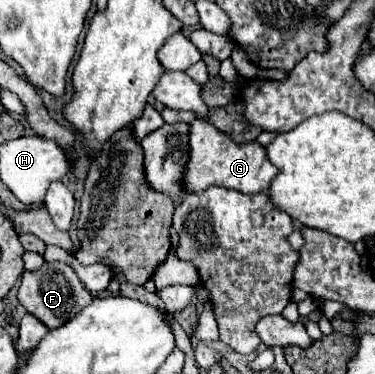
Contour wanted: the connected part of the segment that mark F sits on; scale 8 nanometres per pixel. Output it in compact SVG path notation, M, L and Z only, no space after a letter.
M46 262L38 272L24 272L22 274L18 300L42 324L46 324L48 328L58 328L58 326L66 324L66 320L70 320L78 312L82 312L82 308L86 308L86 304L92 302L92 296L68 264L62 264L62 262L48 264Z

